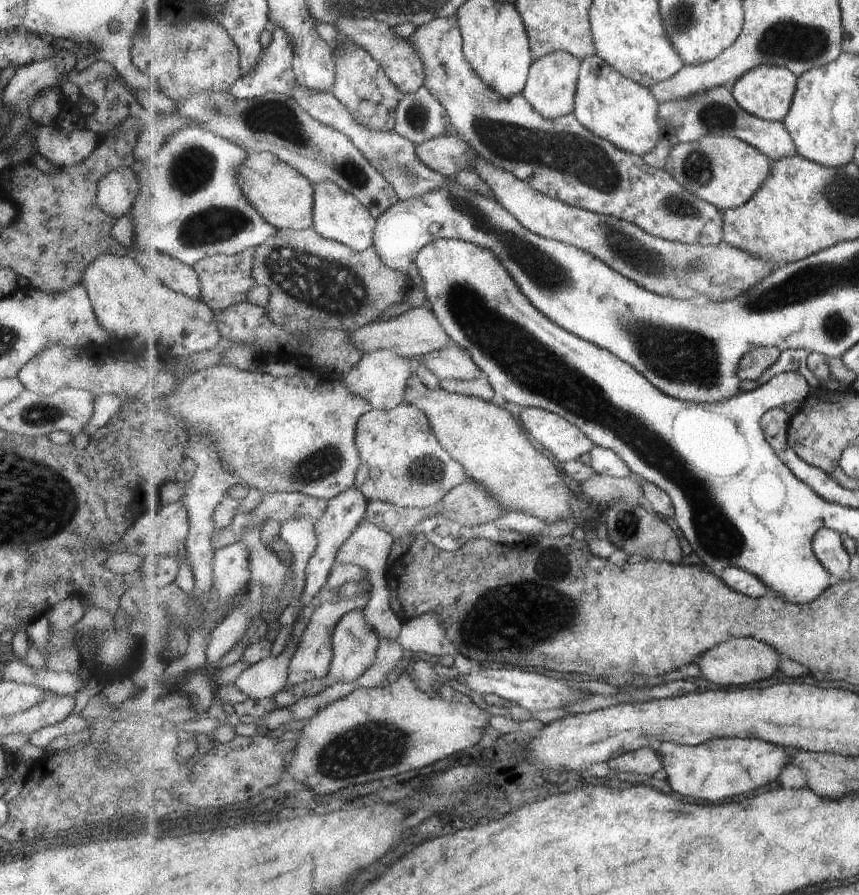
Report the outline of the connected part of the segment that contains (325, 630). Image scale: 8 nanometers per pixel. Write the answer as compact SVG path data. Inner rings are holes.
M369 576L360 583L364 584L364 590L356 597L345 599L339 604L323 603L312 611L310 622L303 632L303 638L299 642L299 647L294 652L288 670L289 682L298 685L313 679L322 679L330 673L330 664L334 659L334 649L332 648L332 634L335 632L339 621L352 610L364 609L368 606L371 596L371 586Z

